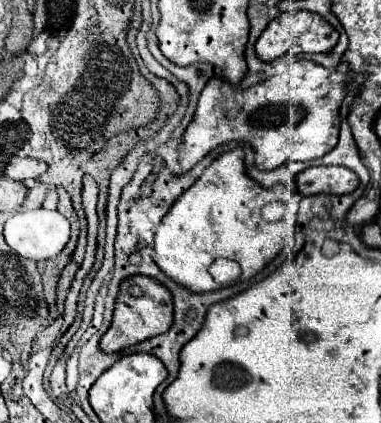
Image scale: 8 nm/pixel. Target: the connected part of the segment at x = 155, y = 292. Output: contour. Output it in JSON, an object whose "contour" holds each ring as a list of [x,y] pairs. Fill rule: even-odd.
{"contour":[[[129,277],[121,283],[121,291],[119,291],[119,297],[117,297],[117,303],[115,303],[115,313],[113,313],[113,323],[111,327],[107,329],[107,333],[101,337],[101,343],[99,347],[105,351],[105,353],[117,353],[121,349],[127,349],[131,345],[137,345],[145,339],[151,339],[155,335],[161,335],[165,333],[173,323],[173,301],[171,301],[171,293],[161,285],[157,283],[155,279],[151,277]],[[131,287],[139,287],[143,291],[141,297],[133,297],[129,293]]]}

